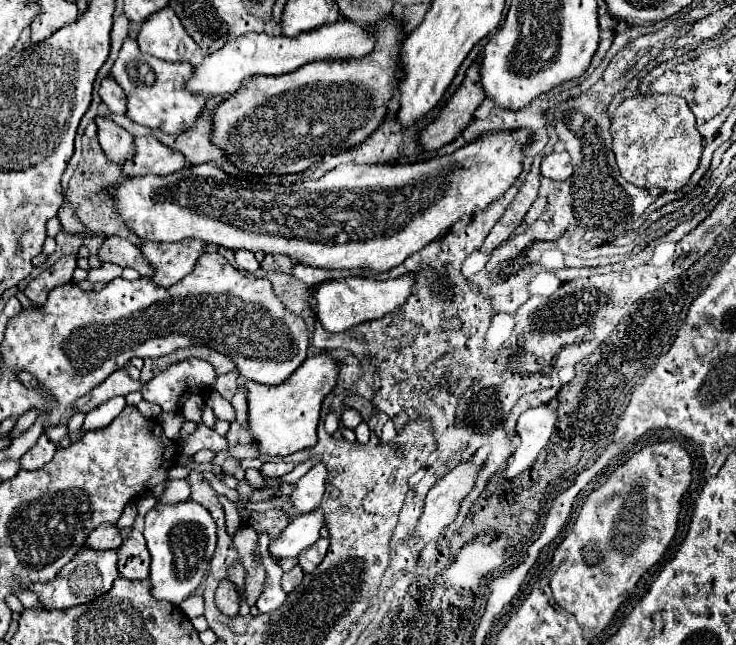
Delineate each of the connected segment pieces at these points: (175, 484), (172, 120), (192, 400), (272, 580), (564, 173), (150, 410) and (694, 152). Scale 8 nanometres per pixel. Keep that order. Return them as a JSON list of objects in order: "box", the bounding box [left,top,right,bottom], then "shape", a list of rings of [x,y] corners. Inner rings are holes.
[{"box":[159,478,191,502],"shape":[[[181,478],[181,480],[169,480],[165,494],[159,502],[183,502],[189,500],[191,496],[191,488],[189,488],[189,480]]]},{"box":[111,38,207,136],"shape":[[[133,38],[125,40],[111,68],[111,76],[117,80],[117,84],[123,86],[127,94],[127,116],[141,126],[157,128],[171,136],[177,136],[179,132],[185,132],[185,128],[191,128],[197,122],[197,114],[201,114],[207,102],[207,96],[197,96],[185,88],[191,74],[193,64],[165,62],[155,56],[143,54]]]},{"box":[183,394,205,424],"shape":[[[193,394],[189,396],[189,400],[183,404],[183,416],[185,420],[191,420],[195,424],[201,422],[201,414],[203,414],[203,408],[205,408],[205,400],[201,394]]]},{"box":[257,552,287,614],"shape":[[[269,552],[261,554],[261,558],[263,558],[263,564],[265,564],[269,574],[267,574],[265,590],[263,590],[261,598],[257,600],[257,608],[259,608],[261,614],[267,614],[267,612],[273,612],[273,610],[281,608],[283,602],[287,600],[287,594],[281,588],[281,576],[283,576],[281,566],[273,558],[269,558]]]},{"box":[541,150,573,182],"shape":[[[563,150],[563,152],[553,152],[553,154],[545,156],[541,162],[541,174],[549,180],[559,180],[559,182],[567,180],[573,174],[569,154]]]},{"box":[137,400,161,419],"shape":[[[141,400],[137,405],[137,409],[147,419],[155,419],[161,412],[160,406]]]},{"box":[611,94,703,192],"shape":[[[639,94],[635,98],[627,98],[611,118],[611,134],[613,134],[613,152],[621,176],[645,190],[659,188],[661,192],[677,192],[689,184],[693,172],[699,168],[699,158],[703,152],[701,134],[695,128],[695,116],[689,110],[687,102],[679,96],[671,94]]]}]

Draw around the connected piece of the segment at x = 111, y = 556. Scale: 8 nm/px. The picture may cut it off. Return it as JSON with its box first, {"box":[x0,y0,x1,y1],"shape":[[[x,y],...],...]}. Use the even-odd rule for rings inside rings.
{"box":[31,548,121,610],"shape":[[[81,548],[65,568],[51,580],[49,584],[33,584],[31,592],[37,594],[39,604],[45,610],[65,610],[77,604],[85,604],[89,600],[95,600],[97,596],[111,590],[113,582],[121,574],[117,572],[117,552],[115,550],[95,550],[95,548]]]}

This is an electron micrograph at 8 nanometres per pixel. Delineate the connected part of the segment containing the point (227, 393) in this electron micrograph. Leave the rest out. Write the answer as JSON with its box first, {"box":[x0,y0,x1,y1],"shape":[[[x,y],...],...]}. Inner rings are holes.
{"box":[215,370,239,400],"shape":[[[233,370],[233,372],[229,372],[229,374],[223,374],[223,376],[219,376],[217,378],[217,382],[215,382],[215,390],[225,398],[225,400],[231,400],[233,396],[235,396],[235,392],[237,392],[237,378],[239,378],[239,372],[237,370]]]}

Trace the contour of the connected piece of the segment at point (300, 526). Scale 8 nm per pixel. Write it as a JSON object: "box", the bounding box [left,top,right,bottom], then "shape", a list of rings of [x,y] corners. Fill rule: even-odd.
{"box":[269,508,325,558],"shape":[[[321,508],[301,514],[289,522],[281,538],[269,544],[269,552],[275,558],[291,558],[297,556],[301,550],[309,548],[319,540],[319,530],[325,526],[325,518]]]}

